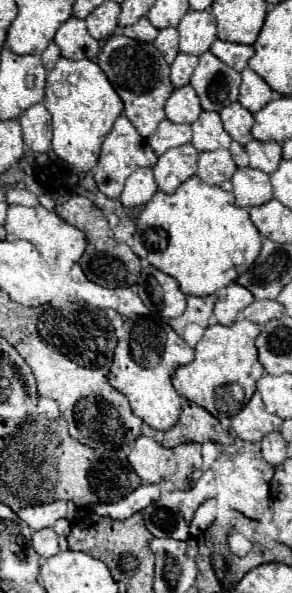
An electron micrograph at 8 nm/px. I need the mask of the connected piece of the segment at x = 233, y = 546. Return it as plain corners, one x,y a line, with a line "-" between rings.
238,532
228,534
228,548
236,556
244,556
244,554
252,552
252,544
242,534
238,534

